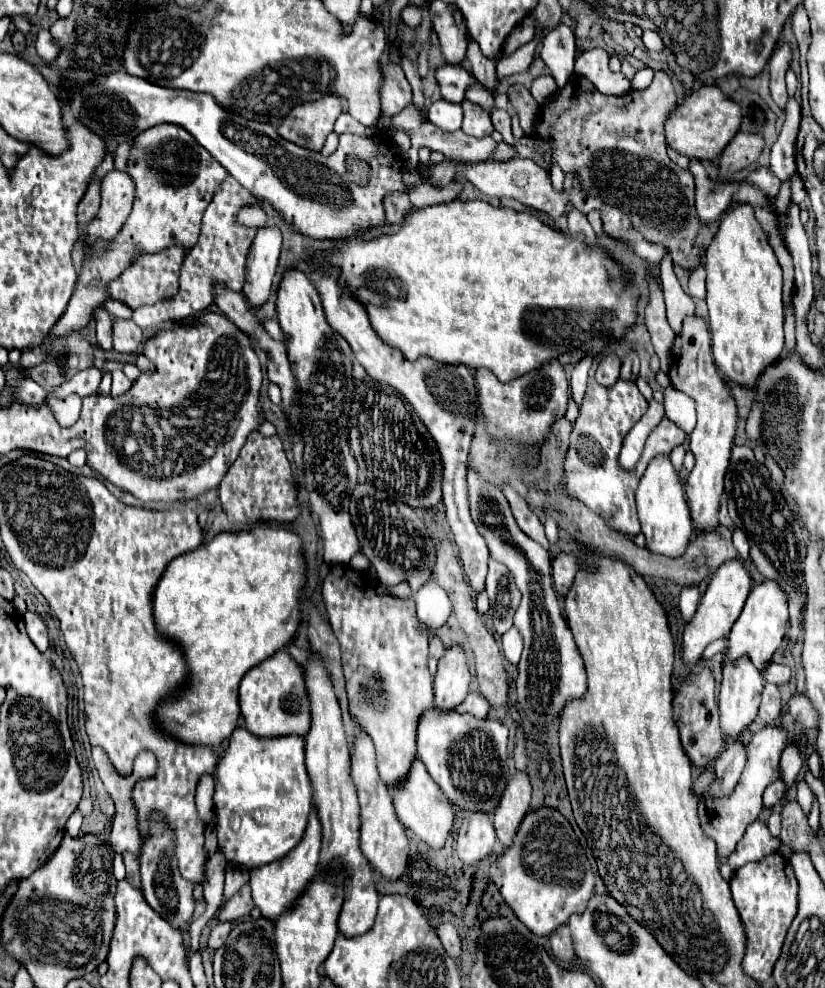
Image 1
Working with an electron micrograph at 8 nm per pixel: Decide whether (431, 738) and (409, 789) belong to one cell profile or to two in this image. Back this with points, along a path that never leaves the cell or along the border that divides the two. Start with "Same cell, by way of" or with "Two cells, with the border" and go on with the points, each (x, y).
Two cells, with the border (418, 757), (424, 763), (432, 780), (442, 789), (442, 792), (444, 792), (457, 810)

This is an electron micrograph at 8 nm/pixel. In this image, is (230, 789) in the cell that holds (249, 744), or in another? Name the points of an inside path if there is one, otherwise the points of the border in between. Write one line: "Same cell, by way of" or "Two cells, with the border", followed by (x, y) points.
Same cell, by way of (233, 774)

